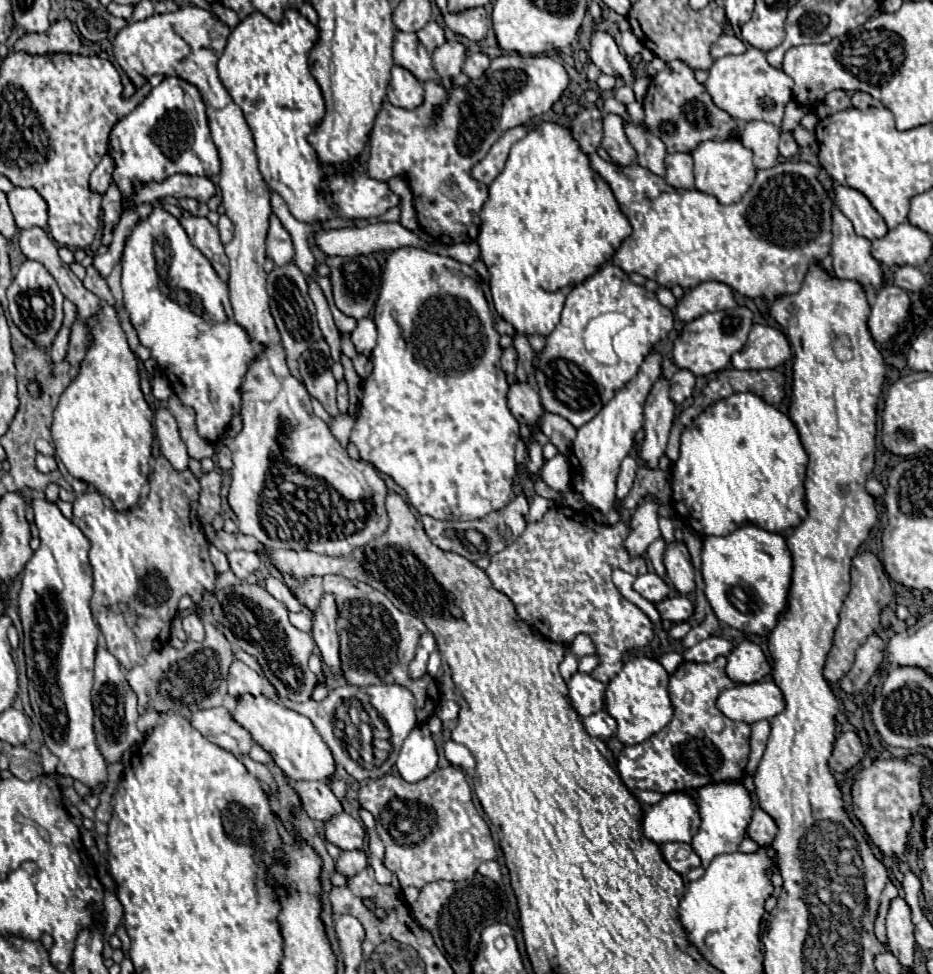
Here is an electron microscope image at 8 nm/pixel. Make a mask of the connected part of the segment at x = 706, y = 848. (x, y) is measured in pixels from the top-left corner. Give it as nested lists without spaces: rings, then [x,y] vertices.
[[[720,782],[700,788],[696,804],[700,808],[702,824],[698,828],[698,834],[692,838],[692,848],[700,856],[702,868],[706,868],[714,856],[738,850],[752,818],[752,796],[742,782]]]

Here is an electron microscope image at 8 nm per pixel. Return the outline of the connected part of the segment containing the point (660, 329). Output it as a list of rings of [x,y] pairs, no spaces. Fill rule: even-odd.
[[[604,264],[592,278],[572,288],[566,298],[562,318],[554,332],[546,338],[544,352],[538,356],[536,380],[540,386],[542,406],[548,412],[564,416],[576,428],[590,422],[614,398],[618,388],[622,388],[622,384],[626,384],[638,372],[642,360],[652,352],[656,342],[668,336],[672,324],[672,312],[658,302],[654,292],[632,284],[628,274],[618,266]],[[604,312],[622,312],[632,320],[630,326],[622,328],[612,338],[612,350],[618,356],[618,364],[614,366],[596,362],[584,348],[582,340],[586,324]]]

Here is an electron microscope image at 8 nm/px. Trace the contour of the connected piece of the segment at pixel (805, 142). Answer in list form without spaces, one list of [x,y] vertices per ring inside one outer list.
[[[798,125],[793,131],[793,136],[800,147],[805,147],[810,145],[812,142],[816,141],[816,136],[814,132],[808,132],[801,125]]]

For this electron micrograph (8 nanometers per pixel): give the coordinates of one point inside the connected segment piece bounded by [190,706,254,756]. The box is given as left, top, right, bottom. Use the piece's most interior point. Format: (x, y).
(217, 725)

